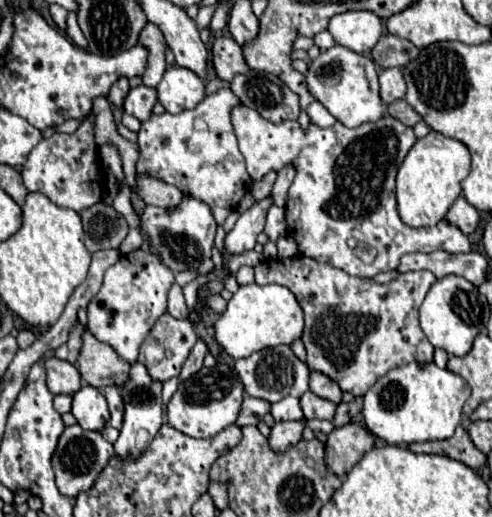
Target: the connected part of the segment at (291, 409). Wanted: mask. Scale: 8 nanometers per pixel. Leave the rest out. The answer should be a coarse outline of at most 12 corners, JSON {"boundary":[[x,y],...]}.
{"boundary":[[284,396],[272,404],[274,422],[302,420],[298,398]]}

